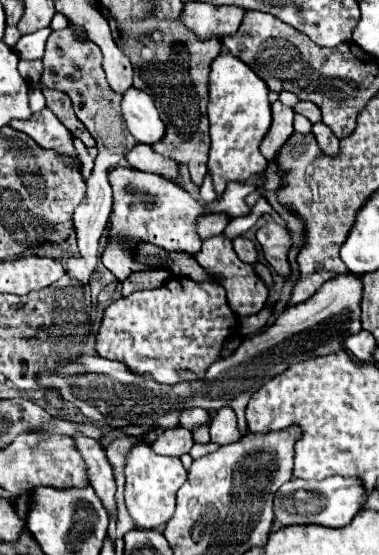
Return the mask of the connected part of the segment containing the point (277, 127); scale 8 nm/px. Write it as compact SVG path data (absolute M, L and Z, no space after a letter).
M279 100L271 104L273 122L269 132L265 134L261 142L261 154L271 160L279 152L279 148L287 142L287 138L293 134L293 110L289 106L283 106Z

